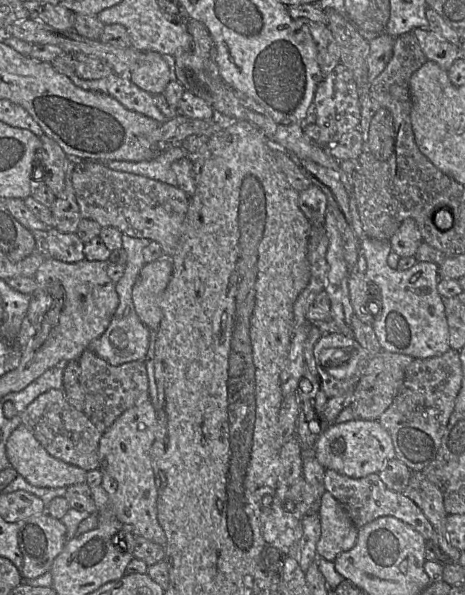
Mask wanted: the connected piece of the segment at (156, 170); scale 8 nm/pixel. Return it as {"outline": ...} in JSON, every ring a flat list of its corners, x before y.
{"outline":[[172,146,148,161,107,161,106,165,111,170,147,177,176,187,177,178,171,166,184,157,192,162,190,153,181,146]]}

